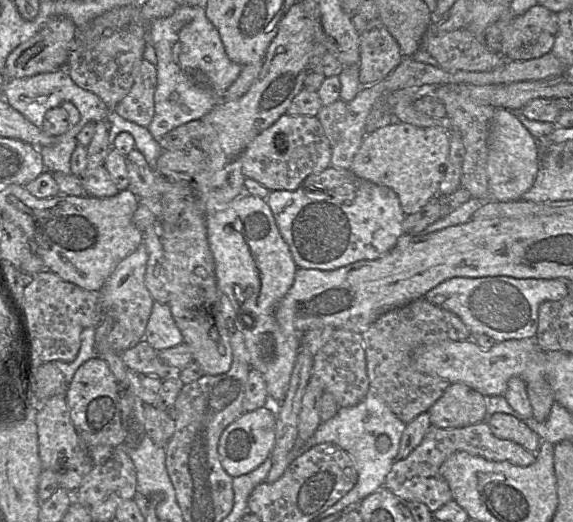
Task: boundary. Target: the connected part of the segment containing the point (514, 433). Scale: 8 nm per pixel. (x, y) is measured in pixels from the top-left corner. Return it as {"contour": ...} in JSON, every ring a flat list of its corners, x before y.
{"contour":[[495,413,488,415,485,422,496,437,514,441,532,453,536,454,541,446,542,439,524,422,512,415]]}

